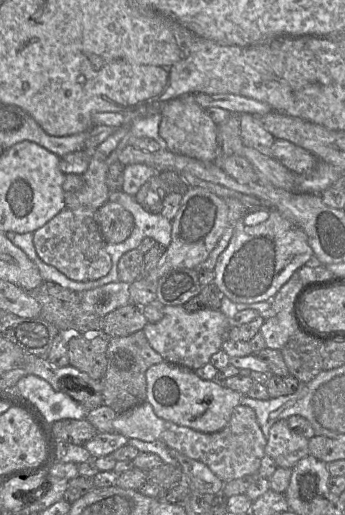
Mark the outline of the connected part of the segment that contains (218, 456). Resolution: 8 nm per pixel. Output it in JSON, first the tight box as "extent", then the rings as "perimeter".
{"extent":[160,405,267,482],"perimeter":[[[245,405],[235,407],[228,424],[215,433],[202,433],[166,421],[160,440],[169,449],[204,463],[224,482],[258,473],[267,444],[255,411]]]}

